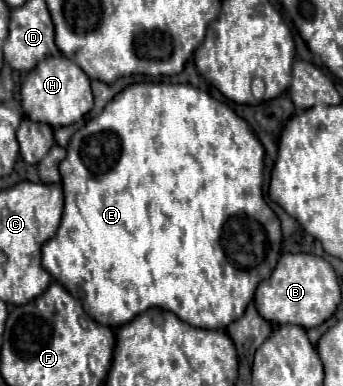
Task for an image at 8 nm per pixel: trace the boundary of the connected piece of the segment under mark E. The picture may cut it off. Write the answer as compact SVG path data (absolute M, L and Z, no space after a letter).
M130 83L122 89L102 113L90 119L82 129L78 129L68 145L68 155L60 163L60 175L64 185L64 213L60 227L52 239L42 245L42 267L62 283L76 299L82 301L86 313L94 321L108 325L112 329L132 321L138 313L148 307L160 307L176 313L182 321L200 327L200 329L226 329L228 323L236 321L246 305L252 301L256 285L260 279L270 277L282 247L280 219L264 201L264 147L256 139L248 121L236 115L226 103L214 99L210 93L194 85L170 85L170 83Z

